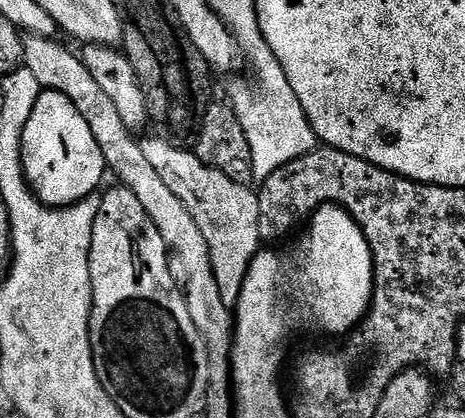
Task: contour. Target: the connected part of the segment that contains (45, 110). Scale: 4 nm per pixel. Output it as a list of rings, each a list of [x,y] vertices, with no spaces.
[[[43,90],[23,132],[23,173],[27,175],[27,183],[35,197],[51,208],[68,208],[70,204],[88,199],[106,172],[107,163],[101,154],[101,146],[97,146],[97,138],[93,138],[93,130],[89,130],[89,122],[77,114],[73,102],[69,102],[65,94]]]

